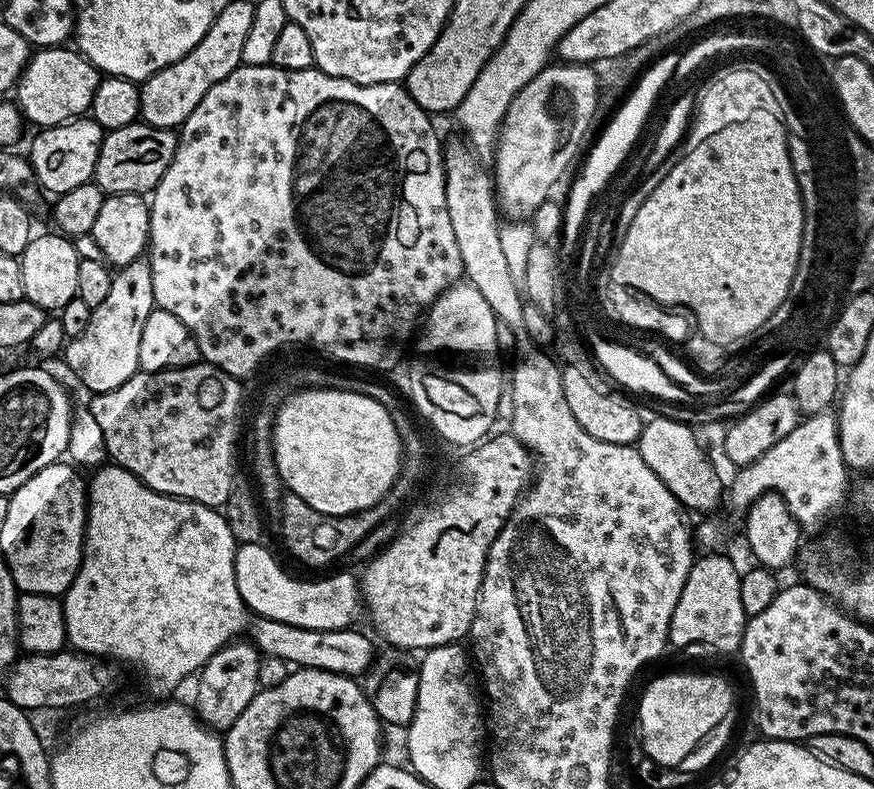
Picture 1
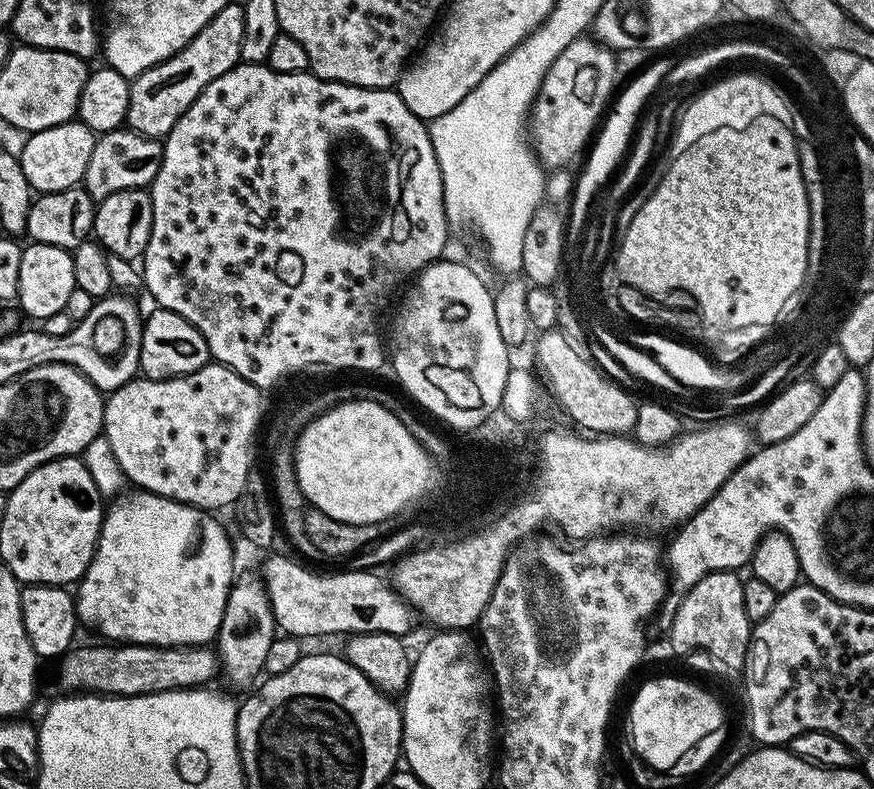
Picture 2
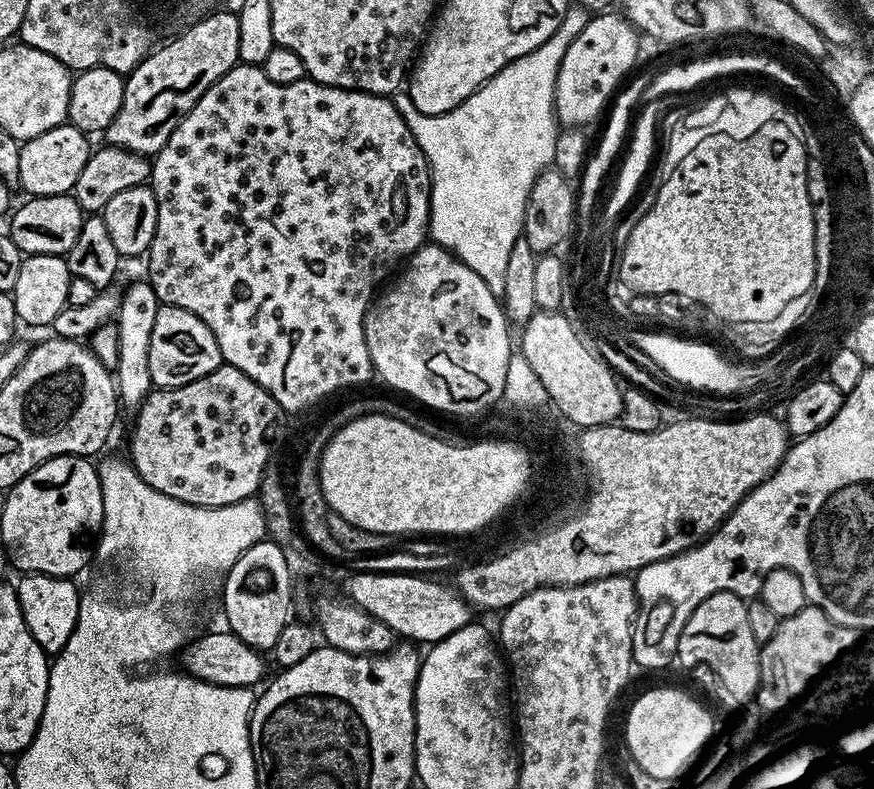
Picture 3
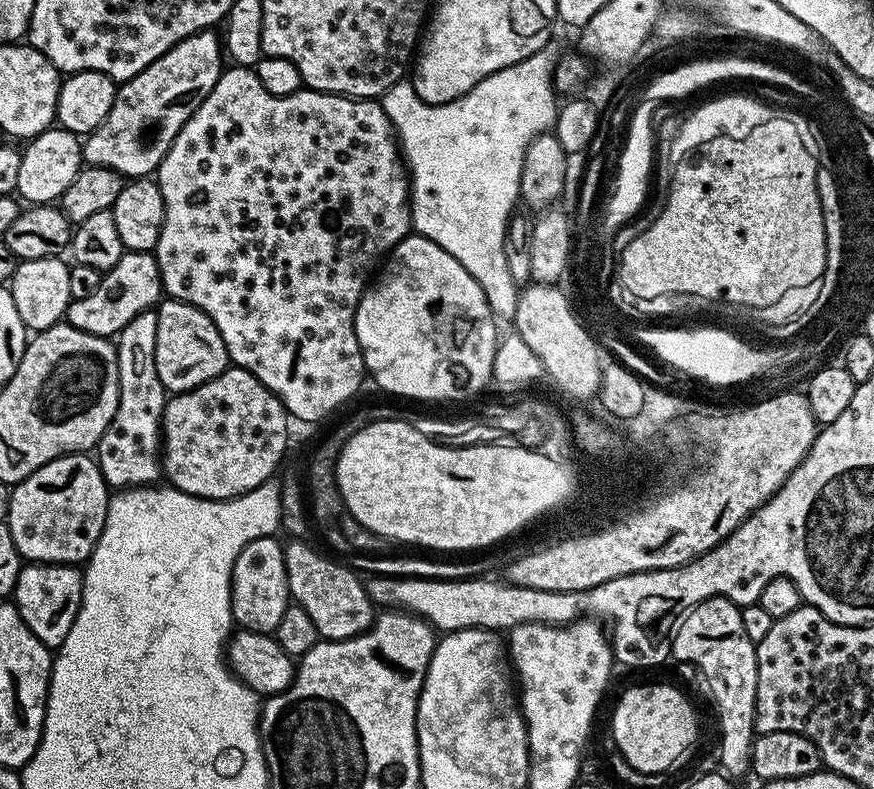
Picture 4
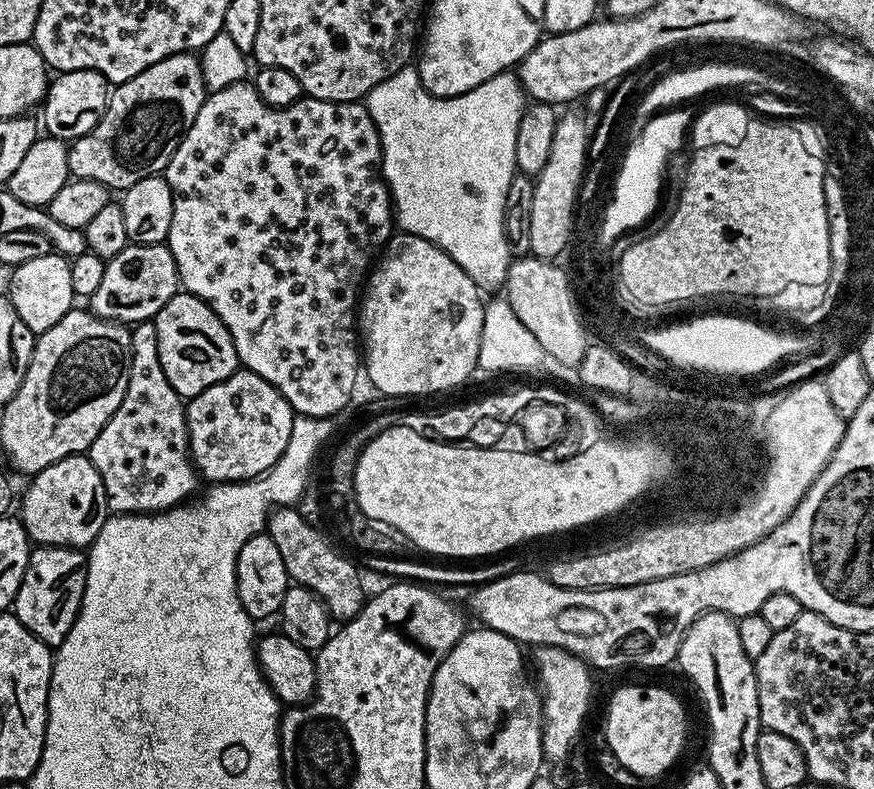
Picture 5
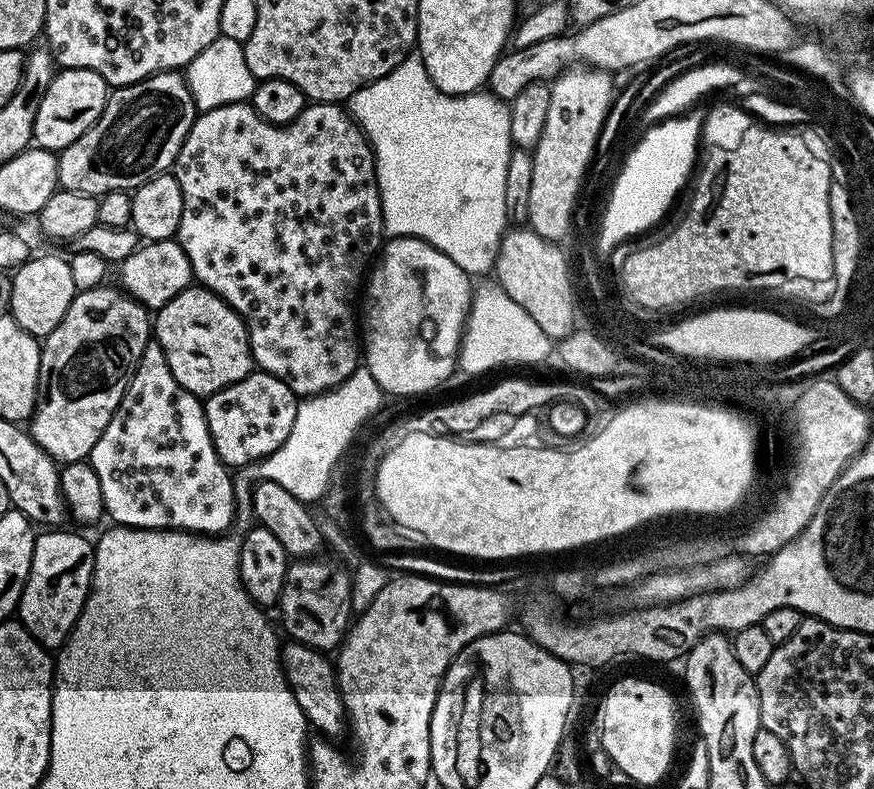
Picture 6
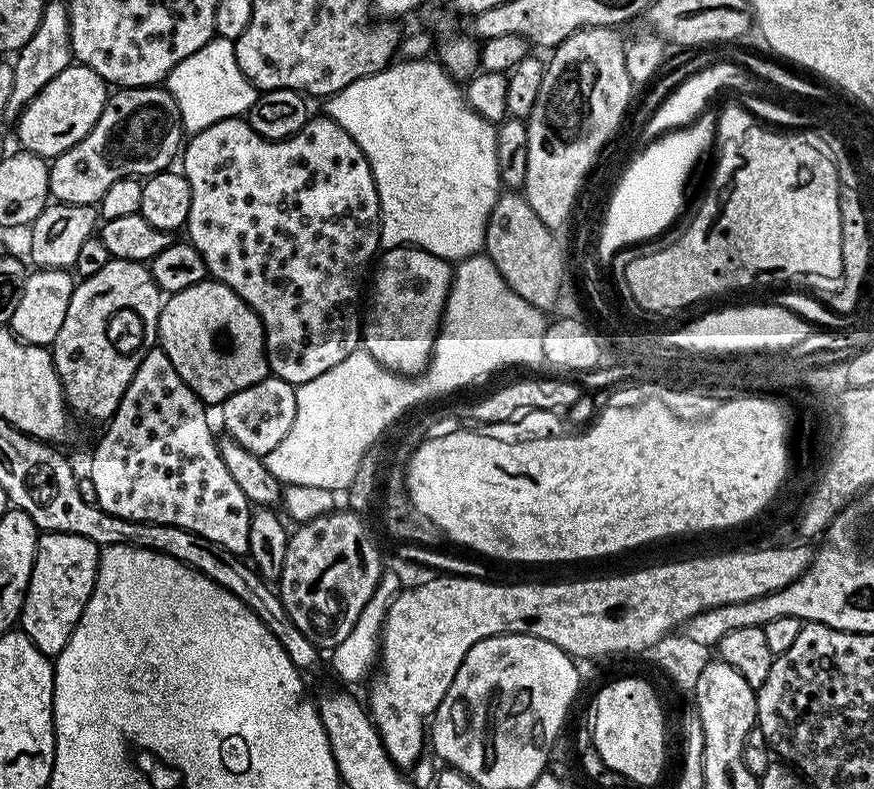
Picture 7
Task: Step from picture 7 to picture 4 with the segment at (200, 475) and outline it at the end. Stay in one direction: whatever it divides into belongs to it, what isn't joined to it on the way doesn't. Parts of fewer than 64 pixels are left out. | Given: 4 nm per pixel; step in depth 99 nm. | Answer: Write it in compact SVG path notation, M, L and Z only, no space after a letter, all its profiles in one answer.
M149 310L138 314L114 340L118 354L118 410L114 410L110 426L106 426L94 449L94 459L112 490L152 486L162 476L160 423L164 417L166 389L162 378L158 378L157 338L158 318L155 311Z

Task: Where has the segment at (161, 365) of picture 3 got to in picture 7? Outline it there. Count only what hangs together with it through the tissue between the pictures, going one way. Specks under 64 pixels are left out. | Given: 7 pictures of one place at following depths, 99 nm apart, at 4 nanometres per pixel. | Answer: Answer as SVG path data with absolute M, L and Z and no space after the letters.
M211 278L173 292L161 303L158 344L174 362L182 382L208 406L223 404L230 394L238 394L238 390L246 390L270 374L258 314L230 286Z

